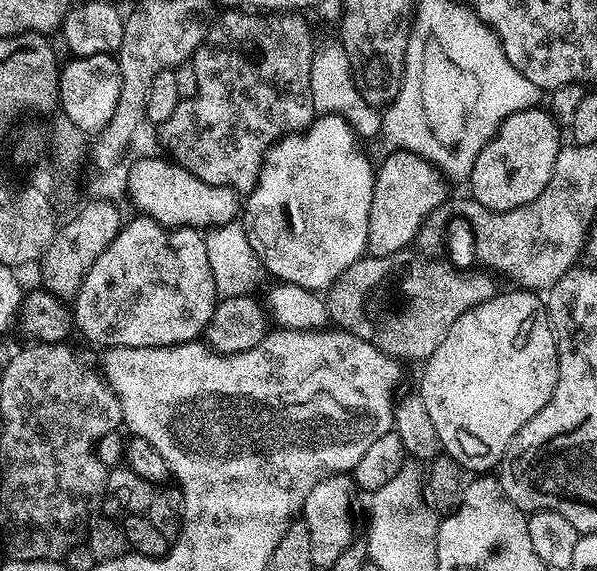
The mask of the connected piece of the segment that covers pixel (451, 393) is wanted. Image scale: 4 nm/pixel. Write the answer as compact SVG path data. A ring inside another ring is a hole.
M509 288L506 294L494 293L486 302L464 310L431 356L424 359L419 397L427 404L427 416L439 432L441 449L462 471L489 472L500 463L511 440L551 400L557 379L557 345L549 326L549 311L540 293Z

